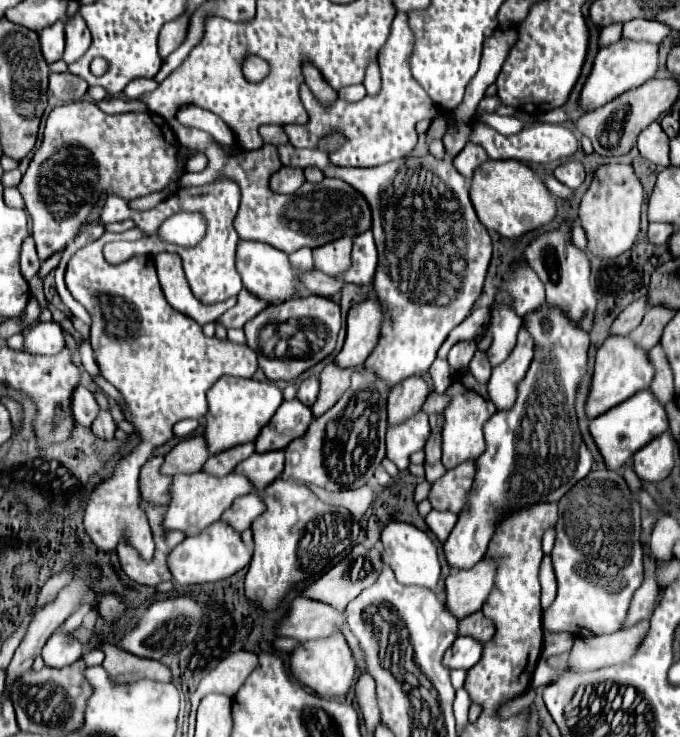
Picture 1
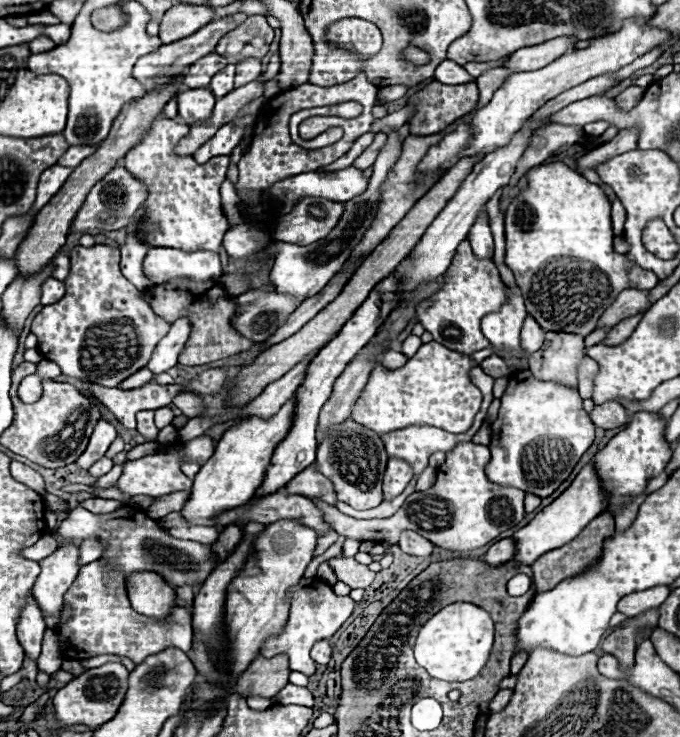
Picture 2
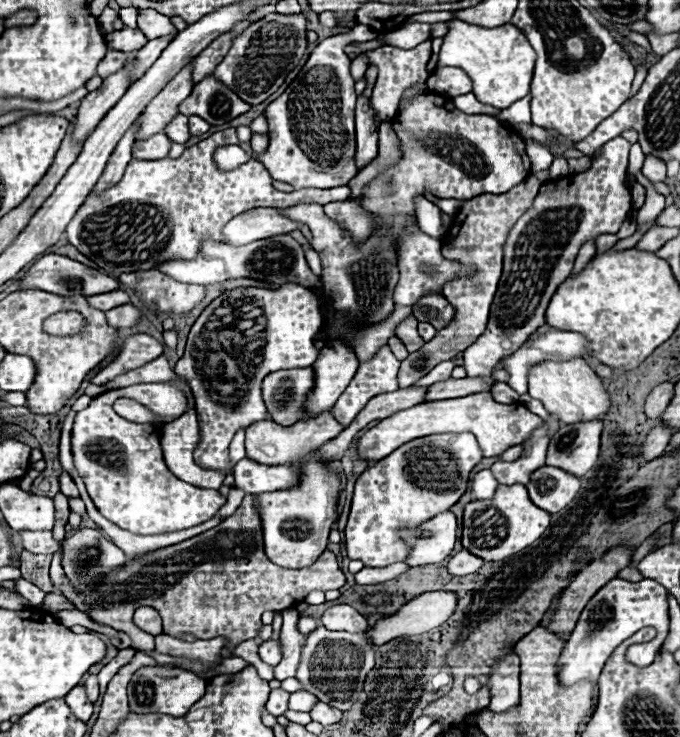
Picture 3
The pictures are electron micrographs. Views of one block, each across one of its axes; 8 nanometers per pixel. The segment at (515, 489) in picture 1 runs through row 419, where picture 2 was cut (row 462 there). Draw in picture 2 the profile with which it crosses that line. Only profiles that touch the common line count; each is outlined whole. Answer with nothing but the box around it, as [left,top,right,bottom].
[486,372,594,498]

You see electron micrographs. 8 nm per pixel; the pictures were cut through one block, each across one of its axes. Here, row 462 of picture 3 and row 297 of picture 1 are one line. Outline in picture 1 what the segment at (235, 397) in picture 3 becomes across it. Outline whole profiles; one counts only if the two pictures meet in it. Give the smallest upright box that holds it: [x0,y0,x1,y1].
[100,180,242,304]

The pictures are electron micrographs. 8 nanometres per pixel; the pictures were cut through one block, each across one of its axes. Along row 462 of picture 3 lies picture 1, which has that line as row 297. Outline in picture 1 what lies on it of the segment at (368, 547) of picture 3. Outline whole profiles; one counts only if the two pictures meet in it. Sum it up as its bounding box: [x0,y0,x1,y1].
[277,124,492,386]

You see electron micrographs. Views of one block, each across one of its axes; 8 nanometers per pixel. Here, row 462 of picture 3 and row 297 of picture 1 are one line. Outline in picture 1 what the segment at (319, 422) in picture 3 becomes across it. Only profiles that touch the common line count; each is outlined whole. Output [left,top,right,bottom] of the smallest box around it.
[236,240,300,304]

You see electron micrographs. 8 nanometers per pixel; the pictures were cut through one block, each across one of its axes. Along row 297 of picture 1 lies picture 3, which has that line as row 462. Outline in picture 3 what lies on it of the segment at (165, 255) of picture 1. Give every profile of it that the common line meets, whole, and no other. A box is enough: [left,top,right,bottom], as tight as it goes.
[162,409,225,488]

